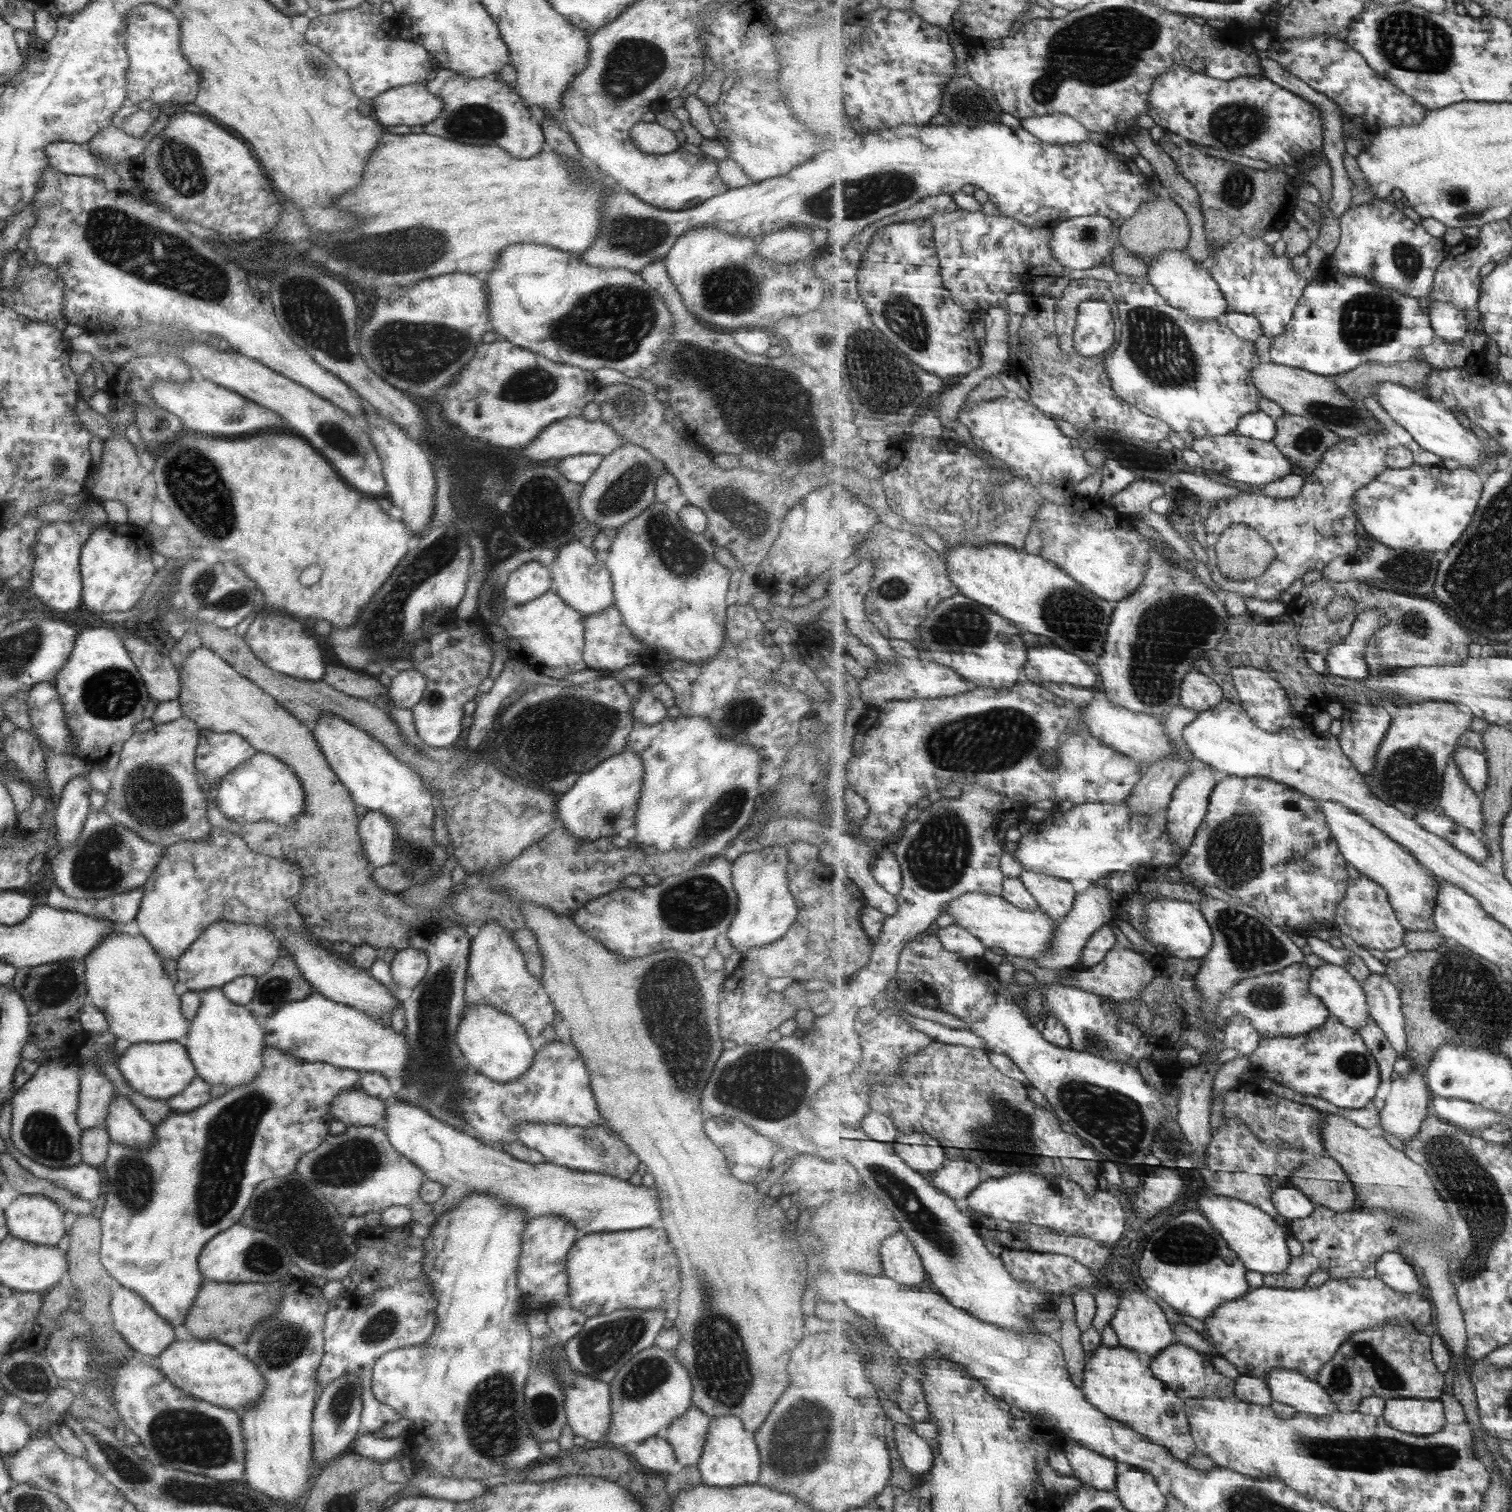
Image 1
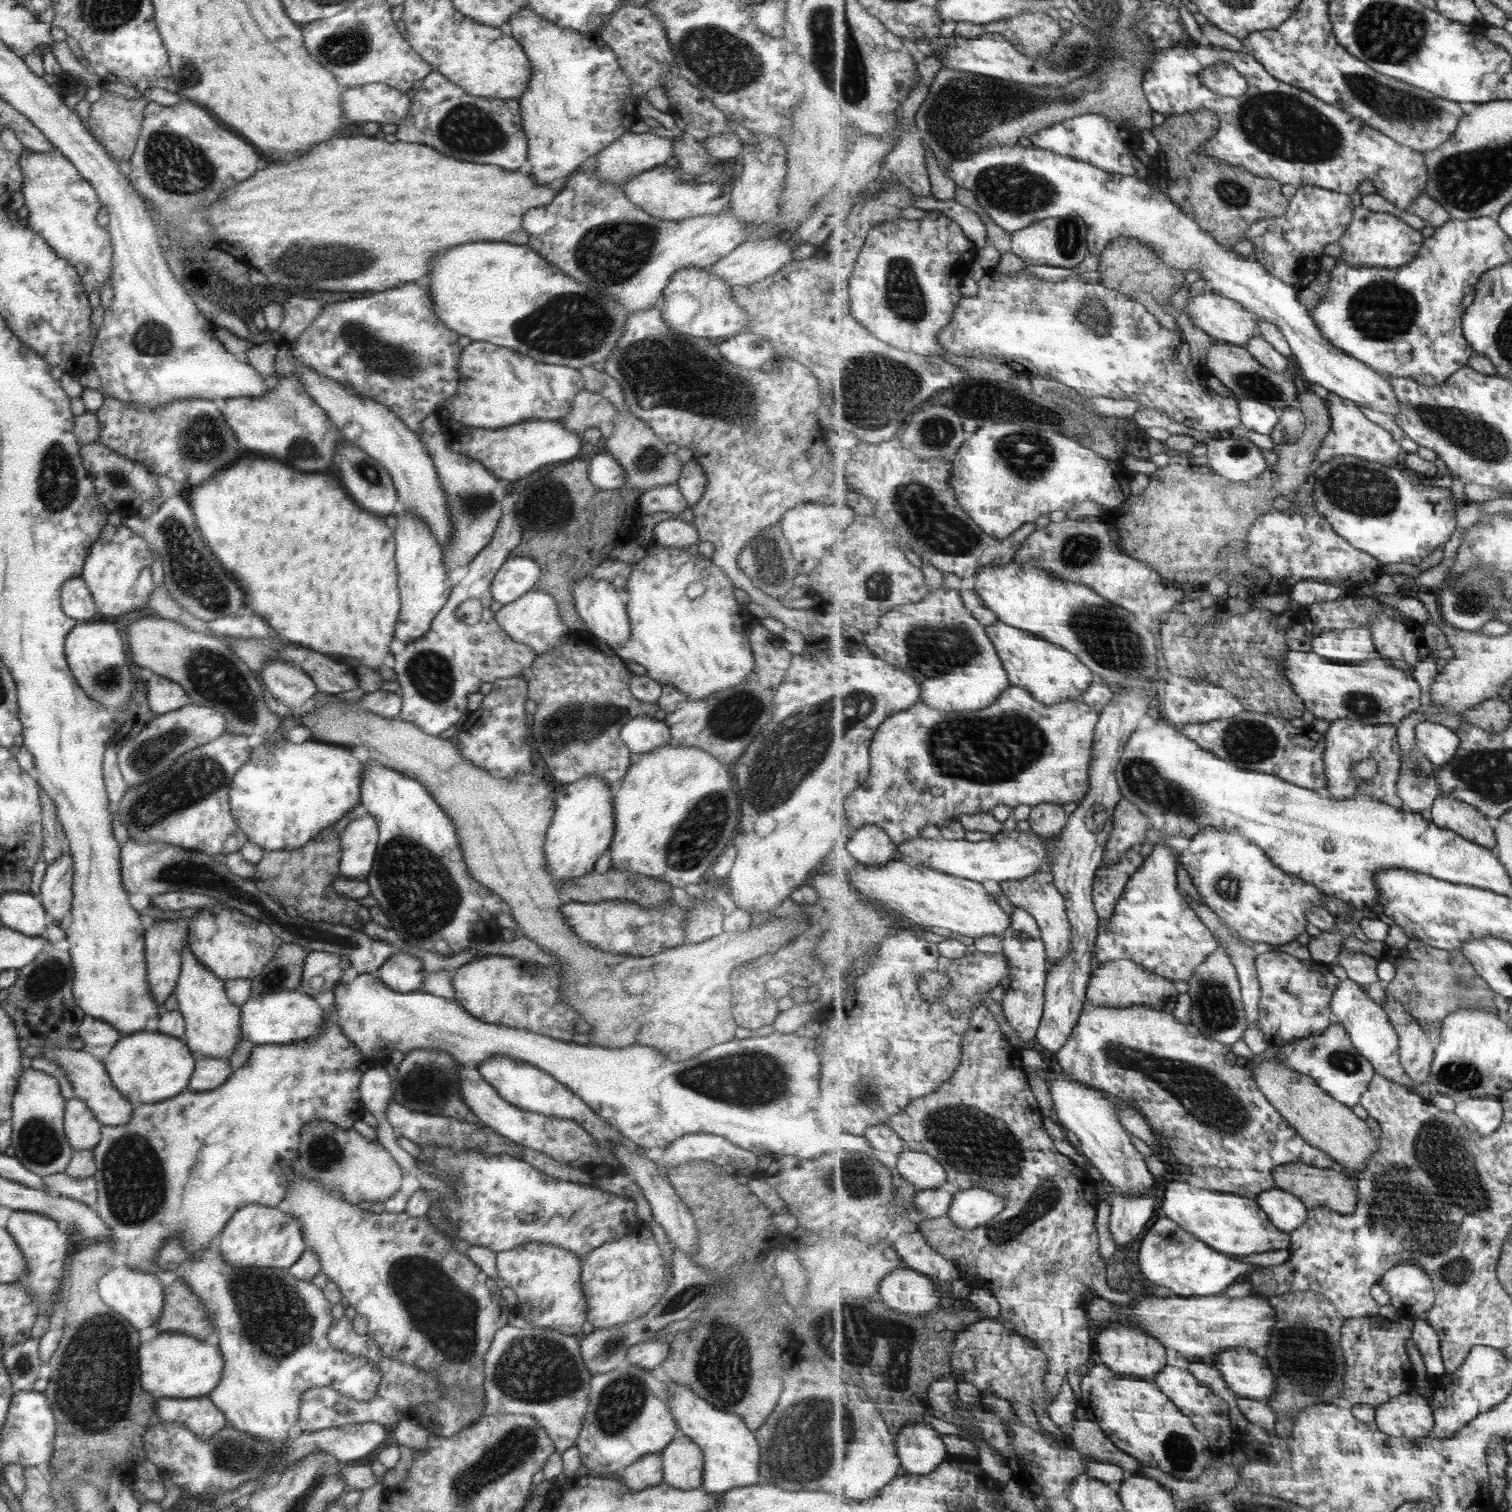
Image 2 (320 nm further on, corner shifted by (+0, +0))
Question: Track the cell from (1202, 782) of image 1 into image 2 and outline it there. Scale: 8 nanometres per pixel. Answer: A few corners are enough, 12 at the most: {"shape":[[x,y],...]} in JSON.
{"shape":[[1153,846],[1096,964],[1188,981],[1220,942],[1180,891],[1182,854]]}

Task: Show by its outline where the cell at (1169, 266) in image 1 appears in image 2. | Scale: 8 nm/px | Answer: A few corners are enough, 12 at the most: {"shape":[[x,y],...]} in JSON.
{"shape":[[1206,289],[1186,314],[1207,335],[1247,347],[1258,316]]}

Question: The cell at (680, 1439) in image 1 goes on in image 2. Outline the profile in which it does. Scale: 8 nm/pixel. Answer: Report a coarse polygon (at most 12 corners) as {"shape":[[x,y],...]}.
{"shape":[[686,1436],[660,1453],[671,1488],[700,1488],[702,1453]]}

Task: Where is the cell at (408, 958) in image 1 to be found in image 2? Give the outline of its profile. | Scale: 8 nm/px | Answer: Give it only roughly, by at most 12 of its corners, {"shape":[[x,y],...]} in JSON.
{"shape":[[393,952],[374,975],[393,992],[417,990],[421,960]]}

